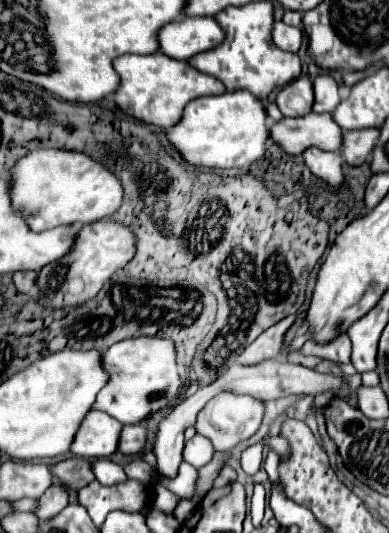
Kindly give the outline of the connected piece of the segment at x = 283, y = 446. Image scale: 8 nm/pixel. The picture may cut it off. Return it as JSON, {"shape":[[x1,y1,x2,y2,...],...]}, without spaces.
{"shape":[[283,436,267,438,267,444,269,444,269,450,273,450,273,452,279,454,279,464,285,462,287,456,291,456,291,446,289,446,289,442]]}

